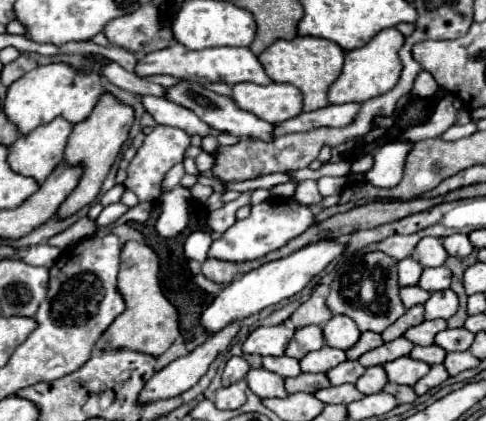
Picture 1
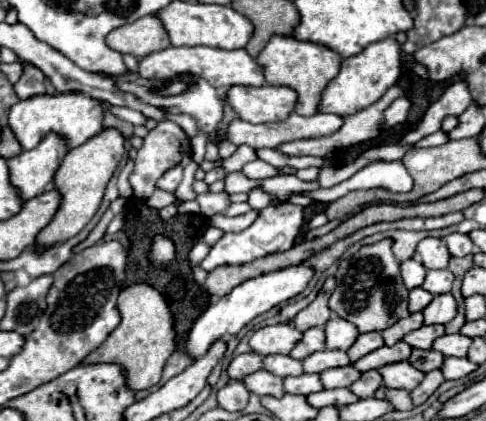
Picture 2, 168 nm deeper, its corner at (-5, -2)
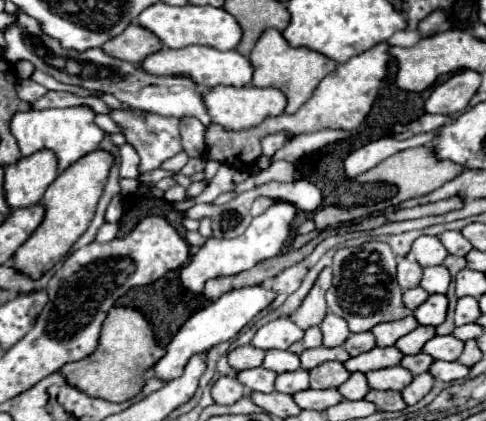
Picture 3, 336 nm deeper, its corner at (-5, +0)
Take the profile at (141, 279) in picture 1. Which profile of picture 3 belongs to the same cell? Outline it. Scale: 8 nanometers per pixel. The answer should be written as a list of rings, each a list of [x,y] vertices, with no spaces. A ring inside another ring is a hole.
[[[112,307],[100,333],[98,347],[86,359],[80,359],[72,365],[64,365],[60,373],[66,377],[66,383],[86,393],[88,397],[100,397],[112,403],[122,403],[136,393],[140,393],[144,373],[164,355],[164,349],[156,345],[152,327],[144,315],[128,307]]]

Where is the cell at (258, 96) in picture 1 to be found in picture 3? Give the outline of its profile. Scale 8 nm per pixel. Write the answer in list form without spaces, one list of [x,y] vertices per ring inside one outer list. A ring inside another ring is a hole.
[[[212,87],[208,93],[202,95],[202,101],[208,109],[208,115],[212,119],[212,123],[222,125],[226,131],[242,131],[242,129],[250,129],[254,125],[260,125],[264,119],[268,117],[276,117],[284,113],[286,107],[286,97],[284,93],[280,93],[280,89],[274,87]]]

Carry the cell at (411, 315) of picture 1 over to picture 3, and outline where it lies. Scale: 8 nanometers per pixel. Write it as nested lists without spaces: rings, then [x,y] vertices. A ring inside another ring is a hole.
[[[408,315],[408,317],[400,319],[400,321],[380,323],[380,325],[372,327],[370,331],[374,333],[378,347],[390,347],[390,345],[394,345],[402,335],[414,331],[416,327],[418,327],[418,321],[416,321],[412,315]]]

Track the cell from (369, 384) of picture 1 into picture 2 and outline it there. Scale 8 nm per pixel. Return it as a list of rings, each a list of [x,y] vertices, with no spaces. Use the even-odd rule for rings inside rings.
[[[366,371],[366,373],[362,373],[362,377],[360,377],[356,383],[352,383],[350,391],[352,391],[354,395],[358,395],[360,399],[366,399],[366,397],[372,397],[374,391],[376,391],[380,385],[382,385],[382,375],[380,375],[380,371]]]

